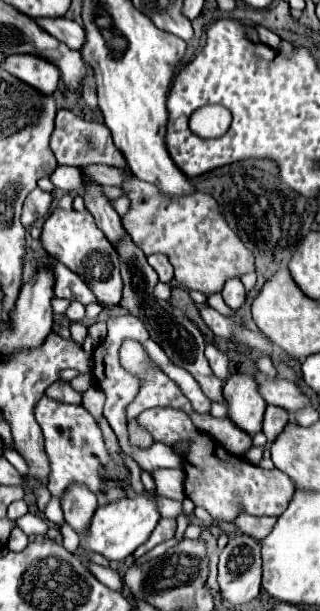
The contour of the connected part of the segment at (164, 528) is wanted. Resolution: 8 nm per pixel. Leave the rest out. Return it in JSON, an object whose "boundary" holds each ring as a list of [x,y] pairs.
{"boundary":[[[161,518],[159,524],[155,526],[155,530],[151,532],[149,540],[147,540],[145,544],[141,544],[141,546],[135,550],[133,556],[139,558],[139,556],[143,556],[145,552],[149,552],[151,548],[155,548],[157,544],[161,544],[161,542],[173,538],[173,536],[175,536],[175,530],[177,530],[177,522],[175,522],[175,518]]]}

